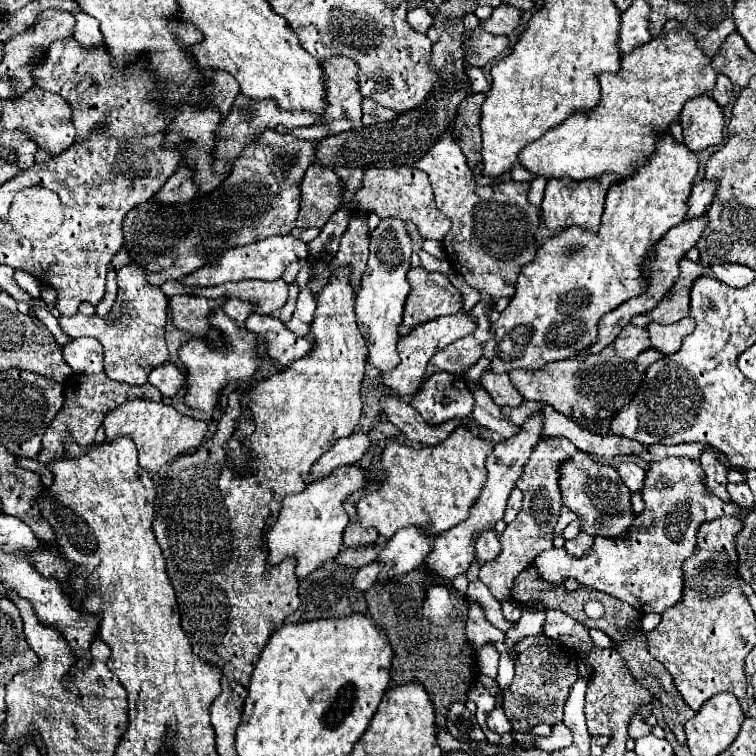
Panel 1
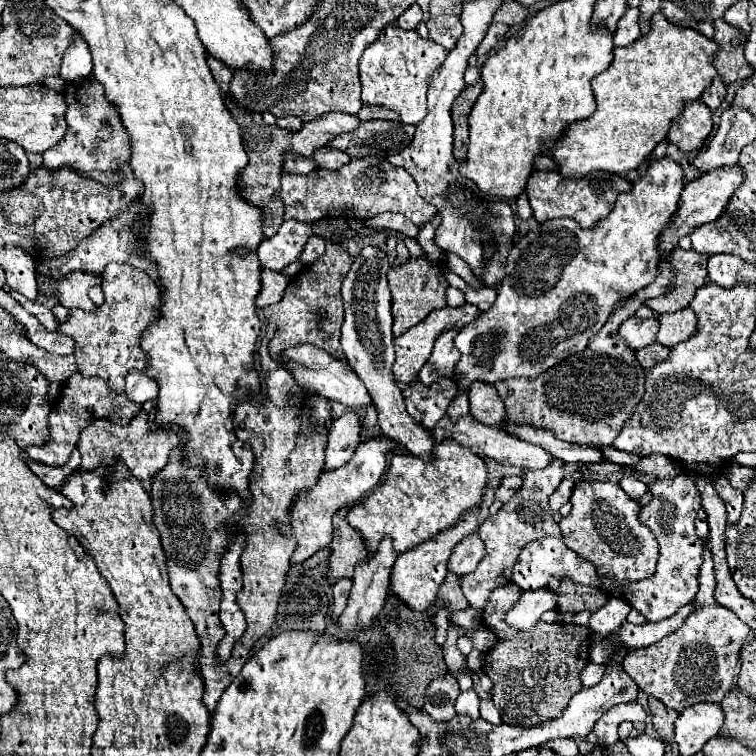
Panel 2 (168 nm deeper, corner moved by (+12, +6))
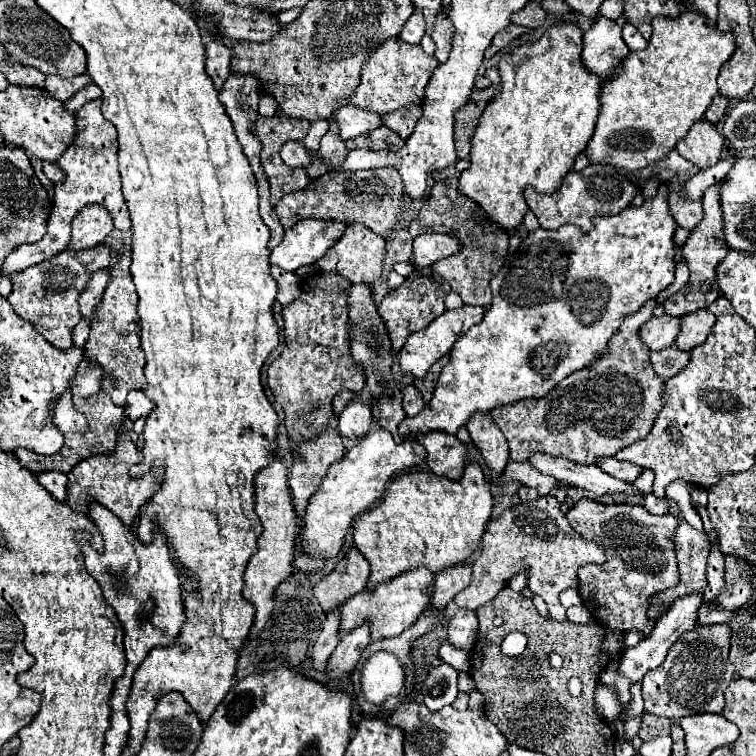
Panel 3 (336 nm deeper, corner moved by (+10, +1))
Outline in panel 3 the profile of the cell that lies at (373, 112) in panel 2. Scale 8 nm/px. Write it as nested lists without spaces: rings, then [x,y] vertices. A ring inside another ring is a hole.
[[[408,106],[408,108],[400,108],[400,110],[394,110],[394,112],[388,112],[388,114],[380,114],[380,120],[382,120],[384,126],[394,130],[398,136],[408,140],[410,134],[414,132],[414,126],[416,126],[420,116],[422,116],[422,108],[420,106]]]

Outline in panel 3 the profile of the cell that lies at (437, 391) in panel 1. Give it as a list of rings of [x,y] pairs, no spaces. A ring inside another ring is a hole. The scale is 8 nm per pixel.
[[[408,384],[402,388],[402,396],[404,396],[404,412],[408,414],[409,417],[414,417],[416,414],[420,414],[426,406],[426,402],[422,400],[422,394],[420,390],[414,386],[414,384]]]

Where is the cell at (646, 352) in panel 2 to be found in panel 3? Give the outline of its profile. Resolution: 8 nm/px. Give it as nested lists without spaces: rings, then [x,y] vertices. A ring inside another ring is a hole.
[[[676,346],[658,350],[658,352],[650,352],[650,362],[656,374],[660,374],[664,380],[678,374],[678,370],[682,370],[688,364],[688,358],[690,358],[690,352],[682,352]]]

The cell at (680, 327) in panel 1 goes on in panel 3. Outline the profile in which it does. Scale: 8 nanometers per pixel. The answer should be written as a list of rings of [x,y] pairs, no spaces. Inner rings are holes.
[[[696,310],[696,312],[690,312],[690,314],[682,316],[680,322],[682,322],[682,332],[678,332],[676,346],[680,350],[688,352],[708,338],[716,318],[708,310]]]

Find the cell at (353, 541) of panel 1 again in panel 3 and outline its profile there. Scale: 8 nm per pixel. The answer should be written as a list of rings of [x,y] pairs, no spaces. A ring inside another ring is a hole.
[[[350,546],[340,564],[314,586],[314,596],[324,612],[344,604],[350,596],[366,588],[370,566],[356,546]]]

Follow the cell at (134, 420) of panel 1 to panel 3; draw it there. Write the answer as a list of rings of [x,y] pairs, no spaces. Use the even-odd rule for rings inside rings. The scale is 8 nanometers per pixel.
[[[120,434],[112,454],[92,454],[82,462],[78,462],[74,470],[68,472],[68,504],[76,512],[86,512],[88,510],[86,496],[92,496],[102,506],[112,510],[122,522],[126,522],[126,526],[130,526],[138,516],[138,510],[154,496],[154,490],[158,490],[158,474],[154,474],[154,470],[138,478],[132,478],[128,474],[130,466],[140,464],[142,461],[143,455],[136,444],[130,440],[130,436]]]

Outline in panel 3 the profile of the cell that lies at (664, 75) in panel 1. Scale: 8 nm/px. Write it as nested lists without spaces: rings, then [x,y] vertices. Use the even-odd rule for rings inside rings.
[[[686,12],[678,18],[654,18],[652,38],[648,40],[648,46],[642,52],[630,52],[628,58],[624,58],[624,62],[620,62],[620,66],[612,70],[610,78],[604,80],[598,124],[592,140],[584,150],[590,164],[610,164],[634,172],[662,160],[676,146],[676,142],[686,136],[690,126],[696,120],[704,118],[706,108],[718,94],[716,78],[720,66],[732,56],[734,50],[734,36],[718,32],[718,28],[710,28],[706,24],[706,18],[698,12]]]

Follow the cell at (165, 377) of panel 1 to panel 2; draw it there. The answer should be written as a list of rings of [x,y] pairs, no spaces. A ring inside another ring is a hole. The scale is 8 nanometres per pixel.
[[[144,371],[142,373],[128,373],[128,377],[126,377],[126,397],[132,403],[142,405],[144,401],[152,401],[152,399],[158,397],[158,385]]]

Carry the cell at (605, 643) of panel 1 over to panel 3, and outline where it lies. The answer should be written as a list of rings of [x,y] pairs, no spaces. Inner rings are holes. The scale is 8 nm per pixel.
[[[582,604],[568,608],[566,614],[568,614],[568,620],[570,622],[578,622],[578,624],[586,624],[586,622],[592,622],[594,620],[594,618],[590,618],[590,610],[586,610]]]

